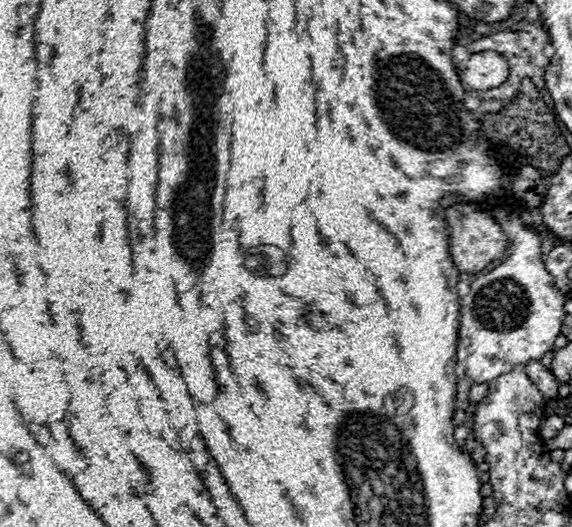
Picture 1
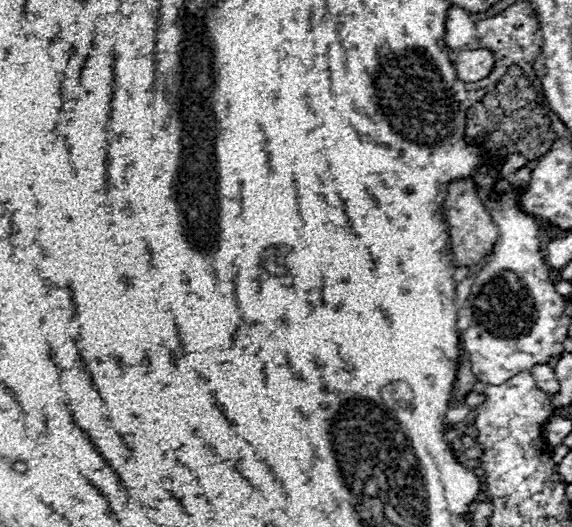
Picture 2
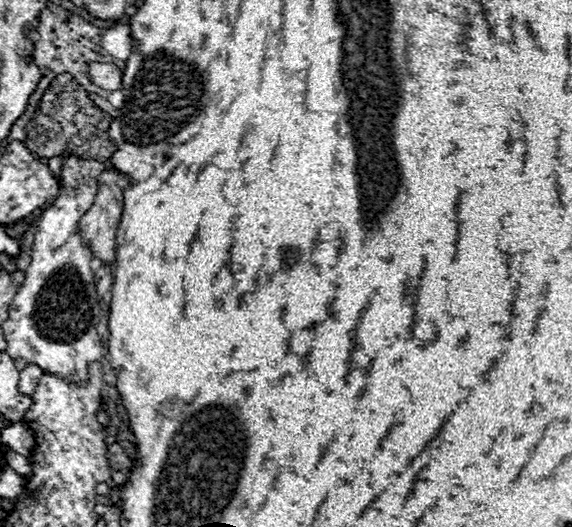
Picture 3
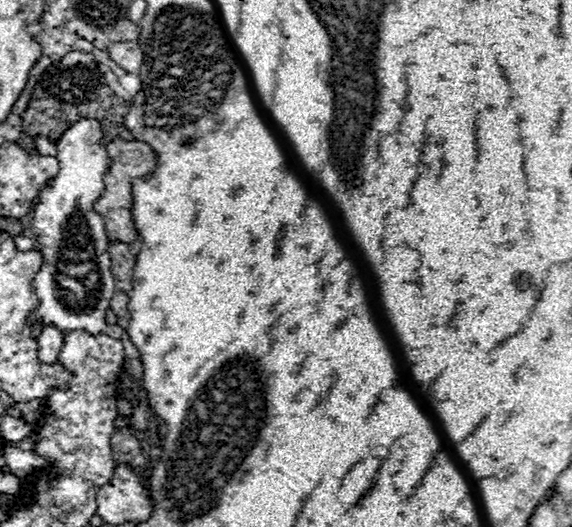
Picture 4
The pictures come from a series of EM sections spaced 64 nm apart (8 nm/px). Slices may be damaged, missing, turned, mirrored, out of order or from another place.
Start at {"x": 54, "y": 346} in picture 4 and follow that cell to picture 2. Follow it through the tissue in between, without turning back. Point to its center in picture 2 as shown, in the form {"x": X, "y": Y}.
{"x": 544, "y": 375}

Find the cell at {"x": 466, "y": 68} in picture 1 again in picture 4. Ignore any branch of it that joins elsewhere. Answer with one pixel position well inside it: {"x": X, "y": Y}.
{"x": 129, "y": 55}

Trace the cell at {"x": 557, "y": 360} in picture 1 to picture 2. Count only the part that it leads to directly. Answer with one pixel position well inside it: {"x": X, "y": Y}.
{"x": 571, "y": 369}

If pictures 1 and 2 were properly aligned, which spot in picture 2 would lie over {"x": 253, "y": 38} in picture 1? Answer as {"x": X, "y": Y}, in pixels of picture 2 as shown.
{"x": 249, "y": 69}

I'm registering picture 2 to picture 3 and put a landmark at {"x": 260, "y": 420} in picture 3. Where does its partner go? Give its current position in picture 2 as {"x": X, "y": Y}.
{"x": 310, "y": 404}

